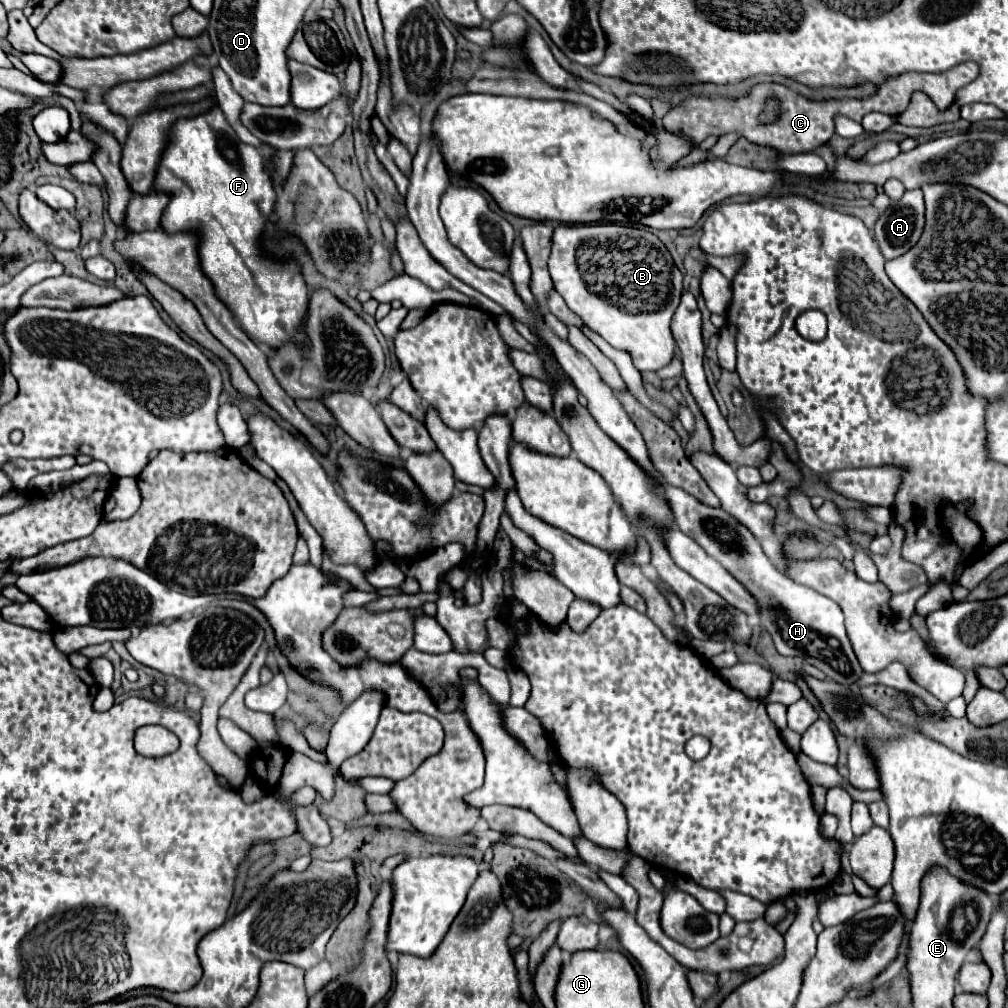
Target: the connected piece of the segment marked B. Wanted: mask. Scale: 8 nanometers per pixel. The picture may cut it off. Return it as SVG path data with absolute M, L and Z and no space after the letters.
M596 223L576 227L556 227L552 237L552 255L548 259L554 289L564 297L568 307L582 317L582 321L602 335L612 347L628 351L640 372L658 371L672 361L676 343L670 333L670 319L680 303L682 273L678 273L670 253L662 241L644 229L618 223Z

